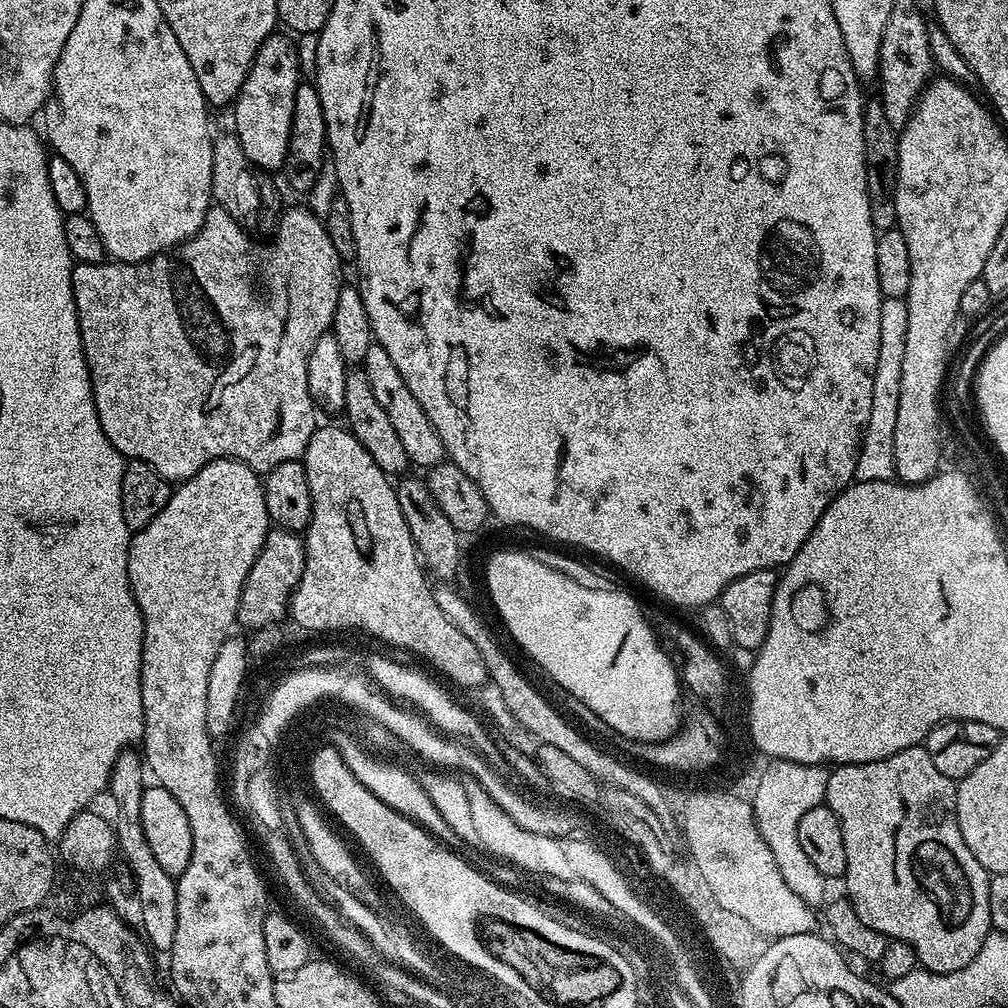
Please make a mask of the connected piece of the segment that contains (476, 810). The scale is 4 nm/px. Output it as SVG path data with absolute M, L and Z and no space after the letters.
M464 776L462 783L466 790L466 799L470 801L470 814L474 821L474 830L478 830L480 839L479 847L485 848L492 856L500 860L509 860L520 868L525 868L528 874L552 875L553 878L562 878L566 882L577 879L576 870L572 859L569 859L567 847L561 841L554 838L546 838L542 834L530 834L530 830L522 830L522 826L514 823L510 814L505 814L502 809L493 802L490 794L474 782L474 778Z

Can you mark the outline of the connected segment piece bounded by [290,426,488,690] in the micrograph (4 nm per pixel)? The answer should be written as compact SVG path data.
M317 427L302 459L310 482L312 517L308 531L302 536L304 569L298 586L292 592L290 620L308 632L324 632L327 628L361 628L366 635L384 644L405 648L429 660L446 679L464 688L479 689L488 680L486 665L474 643L445 619L432 597L433 585L428 585L429 577L416 551L410 526L406 518L402 518L402 506L398 506L393 481L388 481L391 480L389 473L376 465L366 446L362 446L347 427Z

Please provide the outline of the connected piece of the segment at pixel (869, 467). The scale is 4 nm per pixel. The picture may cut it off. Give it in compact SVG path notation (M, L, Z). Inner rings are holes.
M890 298L882 302L882 338L878 342L878 370L874 370L874 398L870 402L870 418L864 427L864 439L856 463L855 479L866 482L891 480L894 470L894 422L898 418L898 394L902 390L902 357L906 351L906 314L904 300Z

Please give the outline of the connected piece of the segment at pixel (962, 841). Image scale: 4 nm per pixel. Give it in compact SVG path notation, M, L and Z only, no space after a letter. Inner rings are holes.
M924 746L907 748L890 758L882 758L878 762L866 762L865 764L841 764L833 767L828 774L826 782L826 794L824 799L830 810L838 818L842 826L842 842L846 842L846 870L842 877L842 883L846 891L846 899L858 910L858 918L866 922L878 934L888 937L889 940L901 940L912 945L916 952L916 963L927 972L938 974L950 974L954 970L962 970L970 962L974 962L974 954L982 950L982 942L986 942L988 933L993 931L992 919L990 918L990 894L988 893L988 882L990 873L985 870L970 854L970 846L966 846L966 838L962 838L962 830L958 826L956 817L956 786L957 781L951 780L942 774L934 766Z

